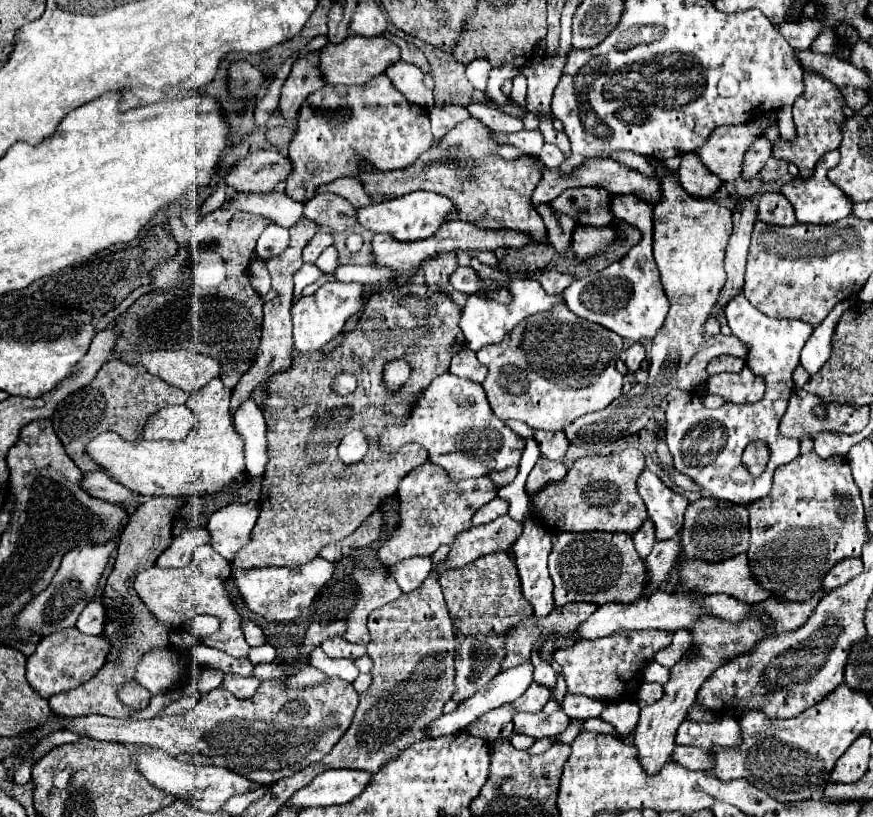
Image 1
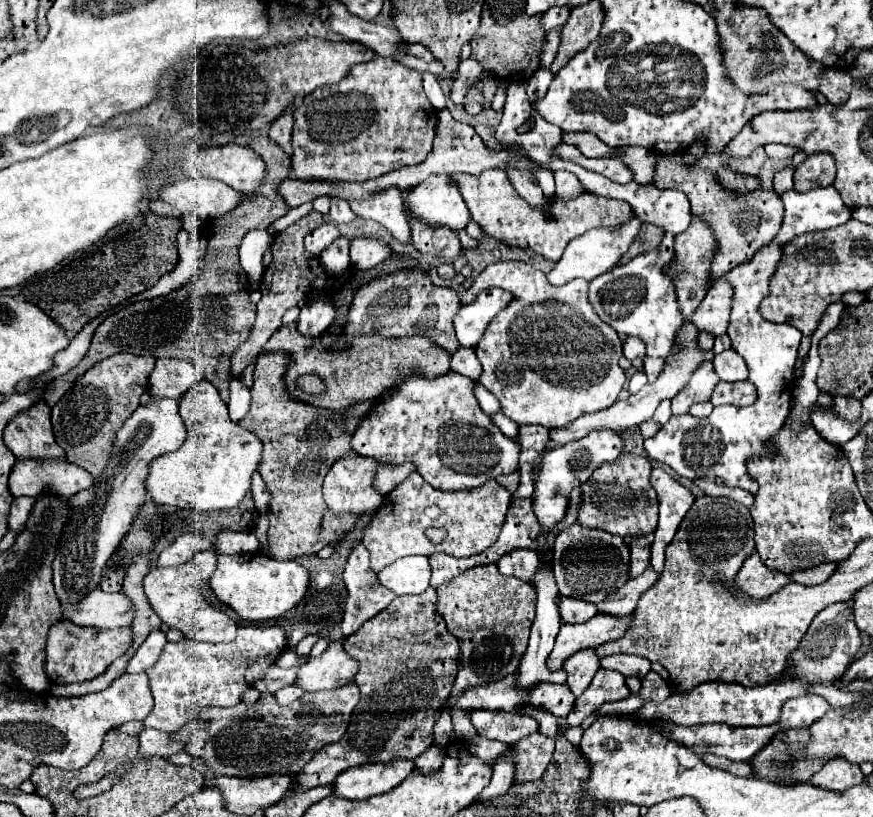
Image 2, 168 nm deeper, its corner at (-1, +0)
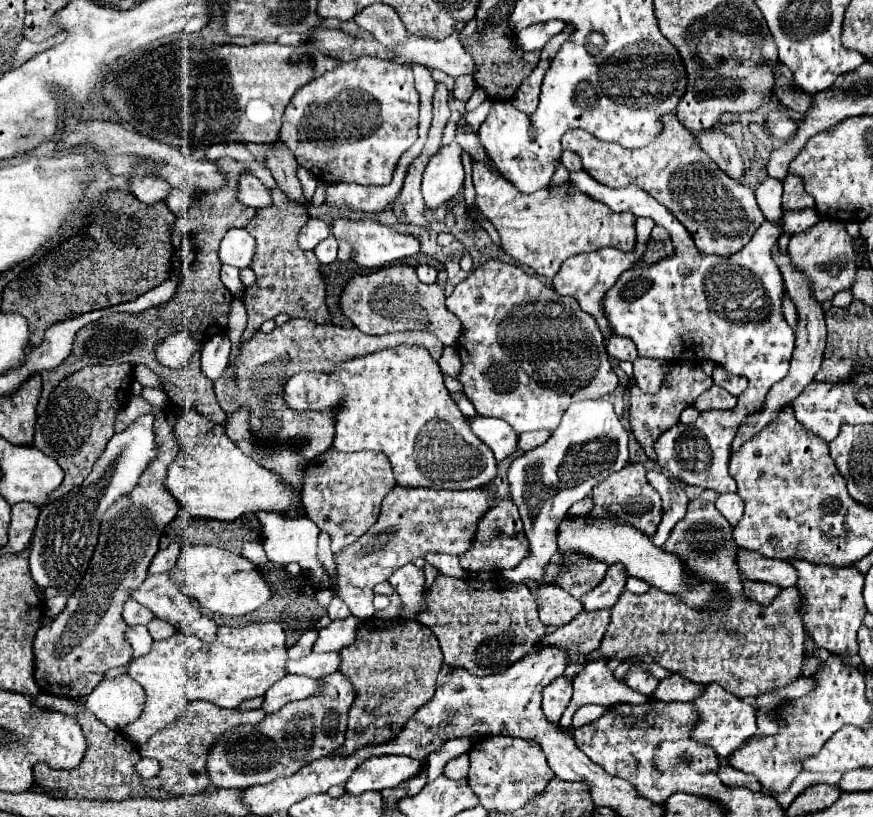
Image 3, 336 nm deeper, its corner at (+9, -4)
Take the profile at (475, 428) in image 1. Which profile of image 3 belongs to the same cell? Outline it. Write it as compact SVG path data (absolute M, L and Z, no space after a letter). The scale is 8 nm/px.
M397 345L395 349L383 349L383 351L377 351L377 353L371 353L371 355L365 355L365 357L357 357L357 359L351 359L347 363L339 363L331 373L297 373L293 375L289 381L287 381L287 387L285 387L285 393L283 393L287 405L291 409L297 409L297 411L303 411L303 409L337 409L337 415L335 415L335 439L333 439L333 447L339 449L339 451L379 451L379 453L385 453L393 465L393 471L395 471L395 479L399 485L403 487L427 487L427 489L477 489L485 483L489 483L495 475L497 475L497 461L491 453L491 449L479 441L469 425L467 425L467 419L463 417L463 413L459 411L459 407L455 405L455 401L451 399L447 387L443 385L443 375L441 375L441 369L439 369L439 363L431 359L431 355L427 353L427 349L421 349L419 345Z

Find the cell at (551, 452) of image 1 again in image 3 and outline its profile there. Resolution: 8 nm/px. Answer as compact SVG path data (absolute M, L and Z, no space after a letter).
M477 415L477 417L467 417L467 423L471 431L493 451L497 461L517 453L519 435L505 421Z

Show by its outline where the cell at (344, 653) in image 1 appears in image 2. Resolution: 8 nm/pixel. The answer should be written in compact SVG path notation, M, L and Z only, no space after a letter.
M333 641L333 645L329 645L321 657L311 659L299 669L297 683L305 691L337 689L341 681L353 679L357 671L359 661L353 661L353 657L345 655L341 641Z

